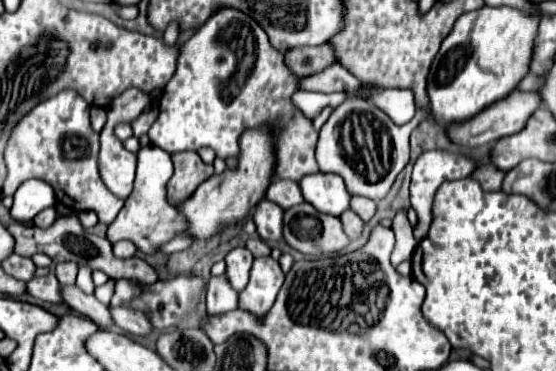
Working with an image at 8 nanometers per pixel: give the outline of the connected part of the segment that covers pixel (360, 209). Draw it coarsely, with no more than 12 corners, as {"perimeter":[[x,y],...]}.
{"perimeter":[[351,196],[351,210],[369,220],[375,214],[375,202]]}

